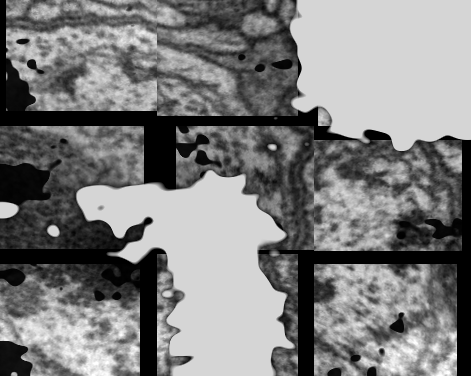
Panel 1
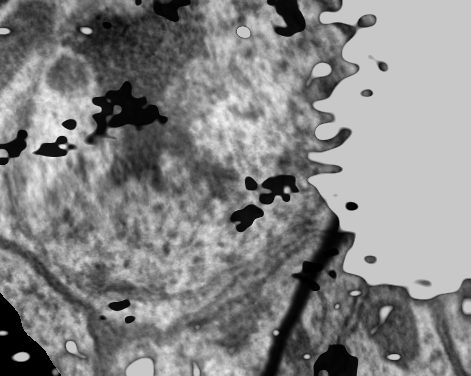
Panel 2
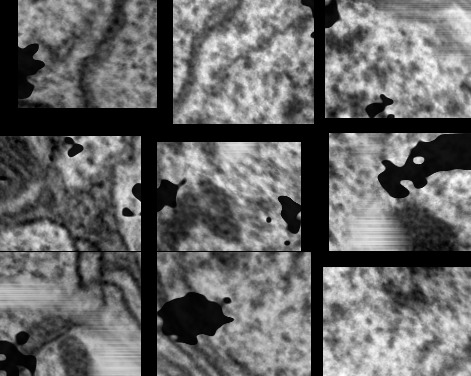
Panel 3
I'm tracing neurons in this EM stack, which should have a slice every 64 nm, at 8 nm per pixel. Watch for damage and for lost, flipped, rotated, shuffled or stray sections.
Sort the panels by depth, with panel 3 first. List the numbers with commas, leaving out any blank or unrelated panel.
3, 2, 1

